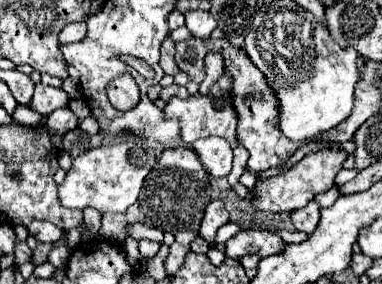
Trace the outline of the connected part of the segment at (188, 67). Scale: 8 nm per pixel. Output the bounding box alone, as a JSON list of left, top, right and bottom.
[175,38,303,172]

